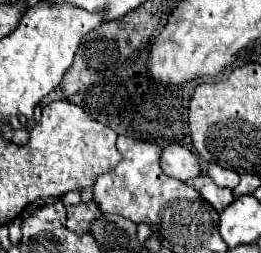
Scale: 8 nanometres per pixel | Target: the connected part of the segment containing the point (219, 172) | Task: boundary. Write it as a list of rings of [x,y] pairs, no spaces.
[[[210,165],[208,167],[208,175],[214,179],[214,183],[218,187],[228,187],[228,189],[234,189],[238,183],[240,183],[240,175],[230,171],[230,169],[224,169],[224,167],[218,167],[218,165]]]

